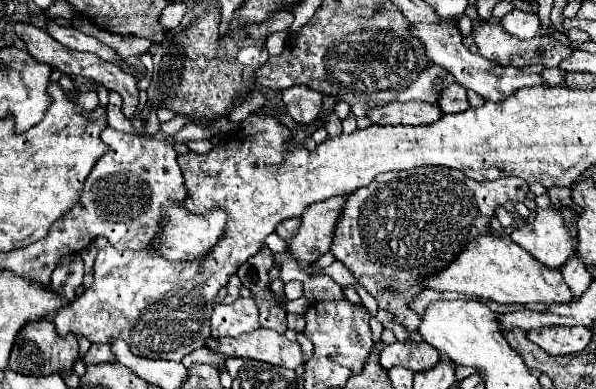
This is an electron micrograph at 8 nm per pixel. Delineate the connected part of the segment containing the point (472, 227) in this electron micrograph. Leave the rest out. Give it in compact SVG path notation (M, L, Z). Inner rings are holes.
M422 166L414 170L402 170L398 174L378 174L378 178L348 196L346 206L342 208L342 218L338 220L338 230L334 232L332 240L332 254L336 260L344 262L344 266L354 274L358 282L364 284L364 288L376 298L378 308L384 308L394 314L394 322L400 322L408 332L418 332L418 326L422 322L422 316L416 314L408 304L426 288L422 284L424 278L438 274L446 266L452 264L452 260L458 258L458 254L478 236L490 234L490 222L494 216L496 206L502 206L512 200L524 200L528 194L528 184L522 182L522 178L506 176L494 182L474 182L472 178L464 176L458 170L440 168L440 166ZM408 240L416 242L416 250L424 250L428 254L408 254ZM386 286L394 286L396 294L386 292Z

